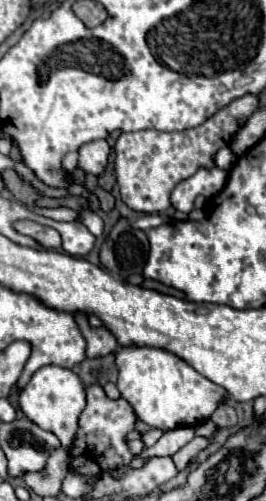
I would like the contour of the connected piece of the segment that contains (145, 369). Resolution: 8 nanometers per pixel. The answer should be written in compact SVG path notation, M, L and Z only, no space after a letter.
M121 346L115 350L119 370L117 388L131 404L135 416L159 430L175 430L179 426L197 426L227 400L227 390L213 384L175 354L151 346Z

